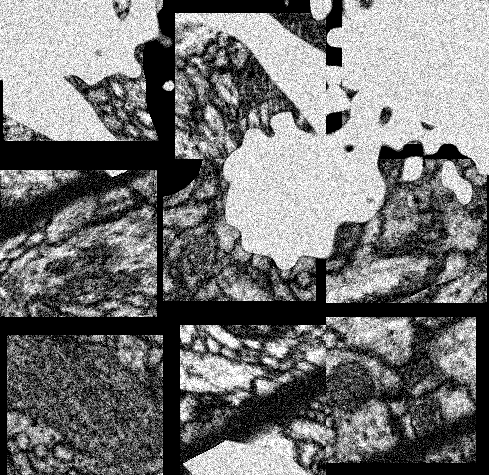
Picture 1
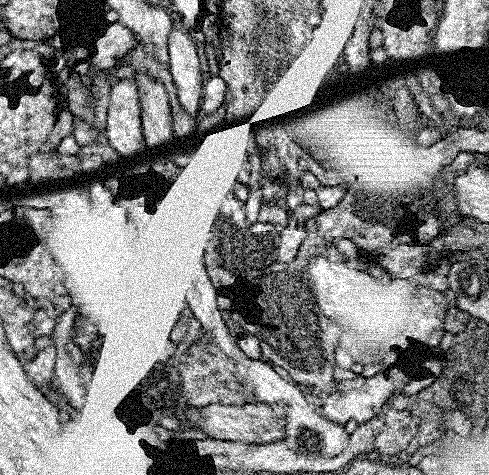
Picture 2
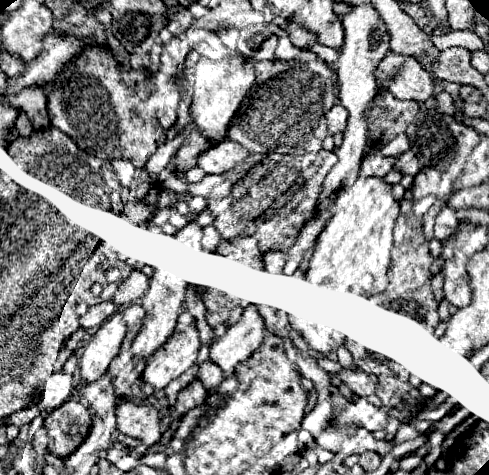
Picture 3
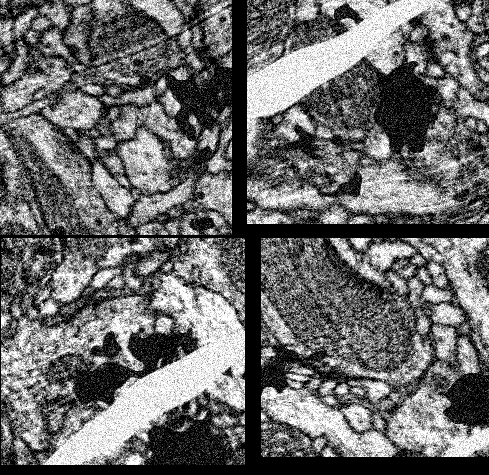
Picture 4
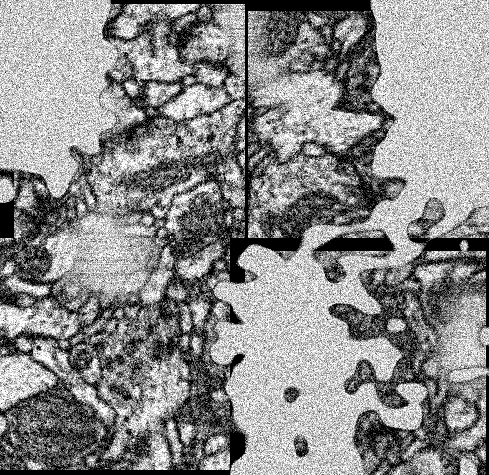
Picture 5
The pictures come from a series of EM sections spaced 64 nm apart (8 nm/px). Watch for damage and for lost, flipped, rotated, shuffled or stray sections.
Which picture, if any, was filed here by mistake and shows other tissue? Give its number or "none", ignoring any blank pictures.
none

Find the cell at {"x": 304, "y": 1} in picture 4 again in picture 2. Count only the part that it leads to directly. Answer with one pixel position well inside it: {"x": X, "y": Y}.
{"x": 291, "y": 239}

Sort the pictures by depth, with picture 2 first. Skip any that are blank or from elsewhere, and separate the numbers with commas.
2, 3, 1, 5, 4

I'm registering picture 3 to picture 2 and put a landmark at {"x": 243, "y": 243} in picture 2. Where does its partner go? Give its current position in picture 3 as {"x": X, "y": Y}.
{"x": 264, "y": 190}

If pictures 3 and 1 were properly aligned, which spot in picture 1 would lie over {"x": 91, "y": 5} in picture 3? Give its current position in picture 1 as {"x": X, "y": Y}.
{"x": 446, "y": 356}

